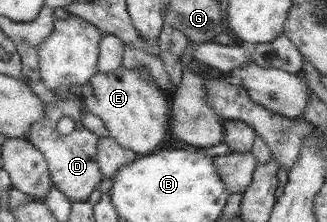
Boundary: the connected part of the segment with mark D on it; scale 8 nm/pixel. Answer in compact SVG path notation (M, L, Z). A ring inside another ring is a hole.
M75 96L70 100L60 99L54 103L44 104L43 117L32 124L30 132L23 134L24 138L45 158L53 187L62 192L70 202L86 201L86 196L94 190L94 186L102 178L98 172L98 136L88 132L80 124L80 106L82 103L80 97ZM62 116L68 116L74 122L73 130L67 135L61 135L56 131L56 122Z

